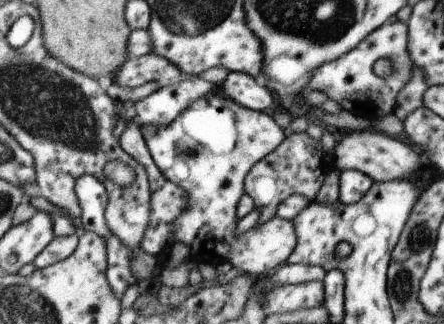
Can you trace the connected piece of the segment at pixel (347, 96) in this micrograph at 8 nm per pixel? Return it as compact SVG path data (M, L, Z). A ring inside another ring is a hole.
M398 20L393 23L384 22L348 53L338 59L320 64L308 81L307 89L310 92L324 93L326 99L334 101L342 110L346 109L356 117L366 117L373 122L379 117L392 114L398 91L408 83L410 58L407 23ZM376 59L390 61L392 73L388 77L379 78L372 73L372 65Z

